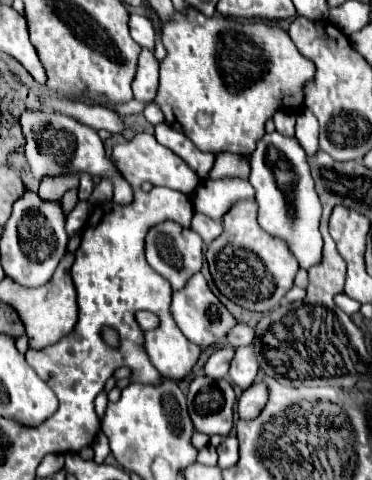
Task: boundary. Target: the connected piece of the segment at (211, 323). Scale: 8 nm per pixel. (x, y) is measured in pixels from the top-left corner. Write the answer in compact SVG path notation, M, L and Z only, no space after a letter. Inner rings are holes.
M194 274L192 280L186 284L186 288L174 292L172 296L172 316L182 330L182 334L192 340L198 346L212 346L212 344L222 344L226 334L238 324L236 318L226 310L226 306L214 296L210 290L206 278L202 274Z

